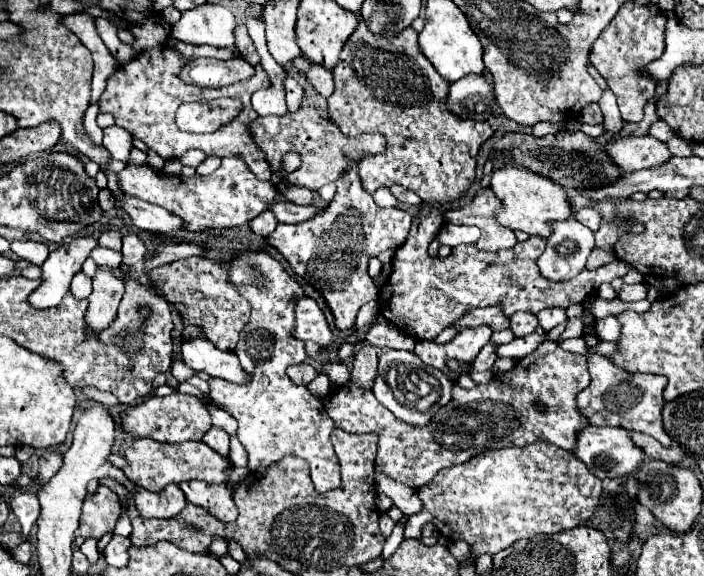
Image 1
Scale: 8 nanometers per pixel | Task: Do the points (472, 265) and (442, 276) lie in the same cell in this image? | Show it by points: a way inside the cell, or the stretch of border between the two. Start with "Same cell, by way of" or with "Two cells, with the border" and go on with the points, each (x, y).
Same cell, by way of (465, 267)

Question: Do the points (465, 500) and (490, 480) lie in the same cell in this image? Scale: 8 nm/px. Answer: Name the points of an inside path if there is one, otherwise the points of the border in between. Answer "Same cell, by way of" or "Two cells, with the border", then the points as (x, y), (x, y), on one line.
Same cell, by way of (482, 499)

